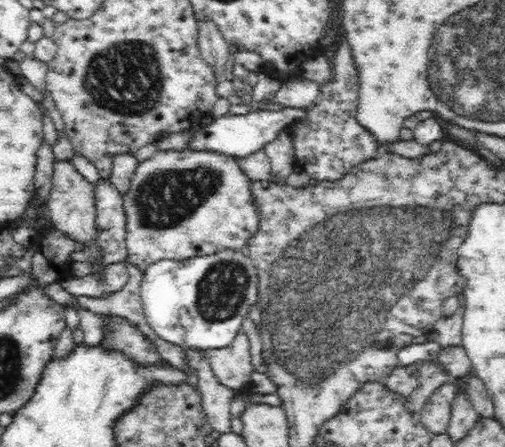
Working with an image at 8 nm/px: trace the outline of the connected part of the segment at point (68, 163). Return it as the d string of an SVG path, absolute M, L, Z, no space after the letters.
M55 159L53 161L52 189L49 193L47 208L49 209L49 221L51 226L57 227L59 231L69 235L71 239L87 243L87 249L91 254L90 260L97 262L99 253L96 249L95 228L95 199L94 185L88 182L73 165L71 159Z

